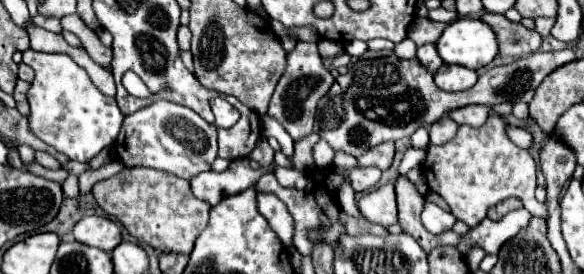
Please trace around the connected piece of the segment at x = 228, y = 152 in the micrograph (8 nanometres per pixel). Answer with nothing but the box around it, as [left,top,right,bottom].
[218,96,262,160]

